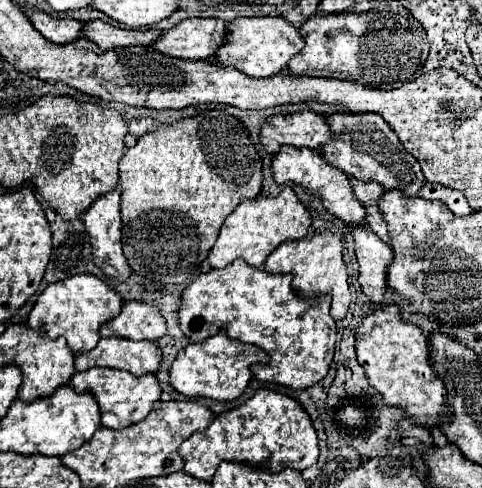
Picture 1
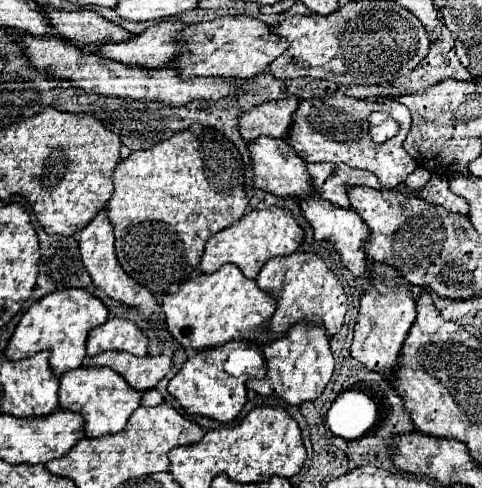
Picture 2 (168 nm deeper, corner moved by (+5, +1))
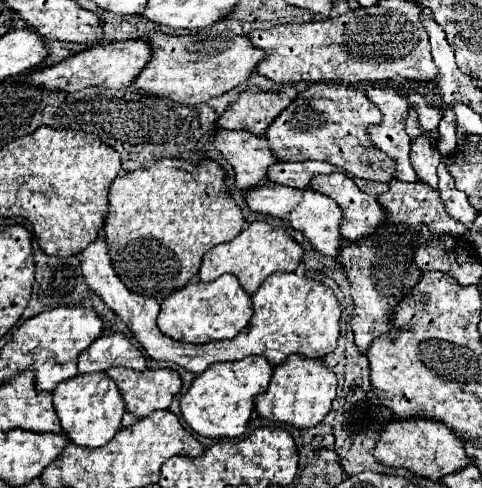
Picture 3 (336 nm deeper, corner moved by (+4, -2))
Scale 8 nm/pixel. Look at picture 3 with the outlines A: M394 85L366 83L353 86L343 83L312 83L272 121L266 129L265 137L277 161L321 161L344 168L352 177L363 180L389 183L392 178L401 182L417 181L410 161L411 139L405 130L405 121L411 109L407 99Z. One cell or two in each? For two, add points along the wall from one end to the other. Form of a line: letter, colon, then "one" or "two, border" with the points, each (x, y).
A: two, border (359, 86), (382, 116), (379, 122), (367, 130), (368, 138), (394, 162), (395, 176)

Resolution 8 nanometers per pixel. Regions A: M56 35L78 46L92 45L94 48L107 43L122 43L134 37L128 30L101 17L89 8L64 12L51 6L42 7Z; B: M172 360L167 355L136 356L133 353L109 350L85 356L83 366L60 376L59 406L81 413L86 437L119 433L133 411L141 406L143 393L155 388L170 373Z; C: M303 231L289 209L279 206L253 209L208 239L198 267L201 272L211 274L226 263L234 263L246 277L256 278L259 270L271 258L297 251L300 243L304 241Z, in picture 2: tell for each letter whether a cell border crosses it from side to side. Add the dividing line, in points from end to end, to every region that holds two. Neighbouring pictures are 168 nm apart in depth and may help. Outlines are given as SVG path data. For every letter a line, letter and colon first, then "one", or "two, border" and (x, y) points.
A: one
B: two, border (83, 366), (101, 365), (112, 368), (131, 387), (140, 389), (143, 392)
C: one

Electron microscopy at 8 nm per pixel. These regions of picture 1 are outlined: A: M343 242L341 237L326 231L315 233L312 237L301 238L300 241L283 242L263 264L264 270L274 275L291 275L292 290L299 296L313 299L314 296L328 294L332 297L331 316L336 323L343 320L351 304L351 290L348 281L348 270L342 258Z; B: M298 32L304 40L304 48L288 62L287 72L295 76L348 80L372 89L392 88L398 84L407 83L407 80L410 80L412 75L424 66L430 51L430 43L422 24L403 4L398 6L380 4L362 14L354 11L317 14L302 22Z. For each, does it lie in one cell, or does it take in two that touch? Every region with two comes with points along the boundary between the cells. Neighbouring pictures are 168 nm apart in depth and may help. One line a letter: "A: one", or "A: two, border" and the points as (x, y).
A: one
B: one

